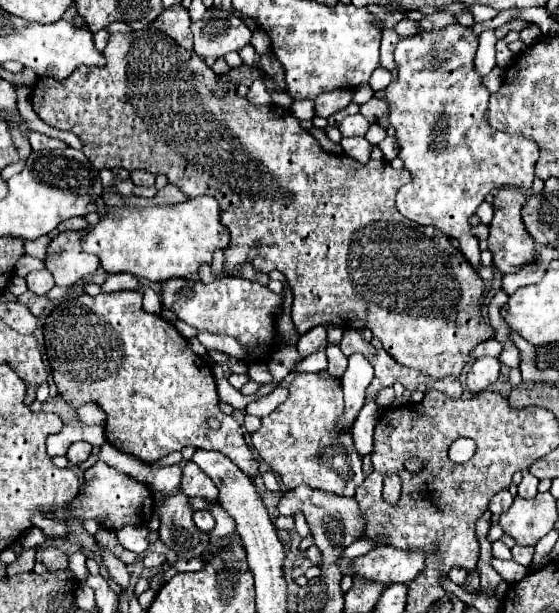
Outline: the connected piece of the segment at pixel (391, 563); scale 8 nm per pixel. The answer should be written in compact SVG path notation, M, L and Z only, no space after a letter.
M384 545L354 559L352 575L376 583L408 583L424 569L422 551L398 551Z

